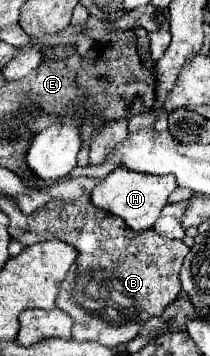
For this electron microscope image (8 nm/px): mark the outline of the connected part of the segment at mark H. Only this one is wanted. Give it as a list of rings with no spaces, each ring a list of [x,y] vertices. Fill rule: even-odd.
[[[118,166],[114,172],[110,172],[90,194],[90,200],[94,206],[122,218],[132,230],[144,232],[148,230],[156,218],[160,216],[162,208],[168,204],[168,196],[176,188],[176,178],[172,174],[166,176],[154,176],[154,174],[136,174],[134,170],[128,170],[124,166]]]

